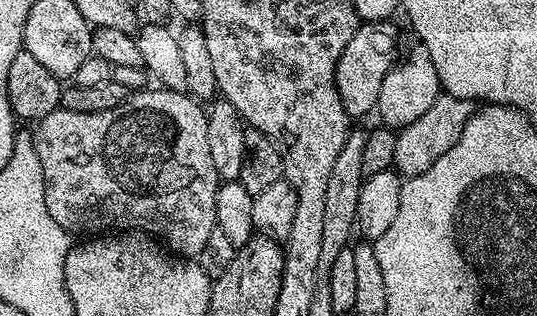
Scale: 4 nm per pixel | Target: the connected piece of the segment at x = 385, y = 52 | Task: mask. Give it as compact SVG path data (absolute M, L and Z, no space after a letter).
M389 20L361 22L355 36L351 36L347 48L343 48L339 56L335 85L339 92L339 100L343 100L343 108L349 113L350 119L357 120L364 114L374 113L379 88L383 88L383 76L387 76L387 72L394 66L395 59L398 57L397 30L392 26L393 24Z

